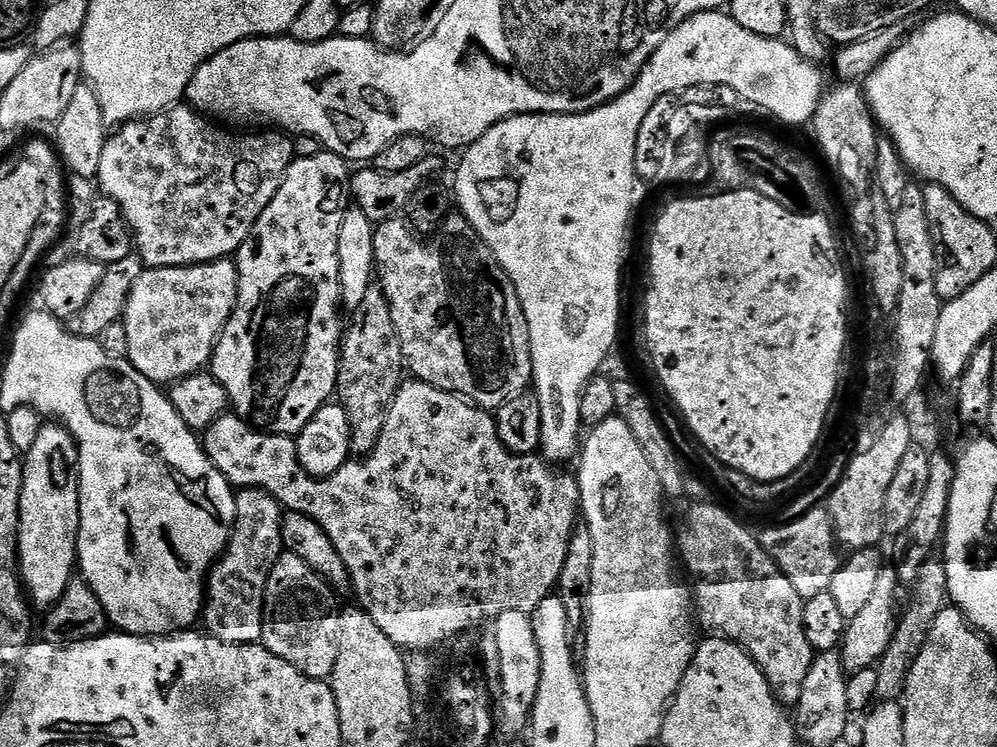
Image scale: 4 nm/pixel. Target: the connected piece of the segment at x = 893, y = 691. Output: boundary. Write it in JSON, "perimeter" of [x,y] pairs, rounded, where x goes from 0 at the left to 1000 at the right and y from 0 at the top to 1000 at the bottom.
{"perimeter":[[[936,747],[928,752],[925,763],[921,768],[918,782],[914,783],[915,799],[911,803],[911,810],[906,810],[902,821],[899,842],[893,854],[893,865],[885,876],[885,881],[878,890],[880,902],[879,930],[884,938],[891,940],[902,933],[907,924],[907,914],[921,881],[923,867],[927,862],[929,849],[941,827],[941,822],[952,807],[951,776],[947,771],[947,756],[942,748]]]}

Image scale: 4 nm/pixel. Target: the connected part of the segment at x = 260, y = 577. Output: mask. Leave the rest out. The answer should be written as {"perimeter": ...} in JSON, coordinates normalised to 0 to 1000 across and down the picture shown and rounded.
{"perimeter":[[[246,653],[236,660],[236,685],[237,697],[232,697],[229,728],[221,748],[214,754],[207,778],[203,841],[208,850],[227,862],[259,862],[265,831],[267,779],[283,734],[283,681],[268,659]]]}

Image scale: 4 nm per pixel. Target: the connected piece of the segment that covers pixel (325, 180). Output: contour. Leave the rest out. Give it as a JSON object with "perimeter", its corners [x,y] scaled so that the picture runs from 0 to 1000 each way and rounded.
{"perimeter":[[[317,201],[314,209],[305,209],[294,213],[290,220],[287,233],[281,240],[279,254],[275,265],[263,281],[263,286],[257,295],[253,311],[241,327],[240,337],[236,339],[235,352],[239,369],[239,391],[237,394],[237,408],[230,420],[229,430],[225,432],[225,442],[221,454],[217,456],[217,465],[213,469],[211,483],[211,501],[224,517],[229,537],[242,562],[252,568],[258,576],[274,578],[276,584],[301,582],[308,566],[315,560],[322,545],[330,539],[331,531],[337,523],[337,507],[339,506],[340,479],[343,456],[343,435],[341,436],[341,412],[343,414],[343,398],[341,395],[341,363],[339,361],[339,303],[343,303],[345,280],[347,277],[347,248],[351,241],[350,221],[334,203],[328,201]]]}

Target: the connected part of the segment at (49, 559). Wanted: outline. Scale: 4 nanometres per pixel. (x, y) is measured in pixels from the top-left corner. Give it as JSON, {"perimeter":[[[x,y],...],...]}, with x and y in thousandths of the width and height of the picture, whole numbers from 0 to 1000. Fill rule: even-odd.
{"perimeter":[[[45,566],[22,616],[20,701],[16,707],[15,735],[18,775],[33,810],[54,811],[74,774],[79,665],[77,655],[68,649],[71,643],[73,647],[74,637],[68,633],[68,616],[64,612],[67,594],[69,598],[70,585],[63,572]]]}

